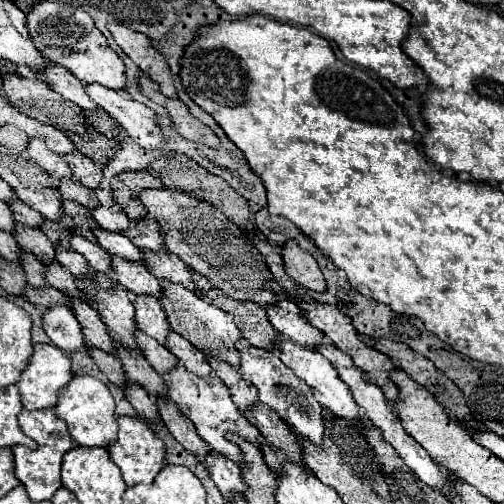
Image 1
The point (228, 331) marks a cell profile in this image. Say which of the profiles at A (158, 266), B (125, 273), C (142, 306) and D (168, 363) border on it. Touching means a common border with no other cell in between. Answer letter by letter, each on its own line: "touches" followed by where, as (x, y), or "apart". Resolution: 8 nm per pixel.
A: touches (179, 284)
B: touches (164, 290)
C: touches (166, 314)
D: apart

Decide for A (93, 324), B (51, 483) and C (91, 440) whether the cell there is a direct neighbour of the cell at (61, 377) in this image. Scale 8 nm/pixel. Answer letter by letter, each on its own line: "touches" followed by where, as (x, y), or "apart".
A: apart
B: touches (37, 409)
C: touches (59, 389)

